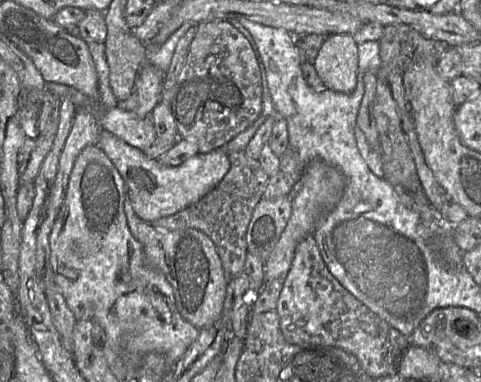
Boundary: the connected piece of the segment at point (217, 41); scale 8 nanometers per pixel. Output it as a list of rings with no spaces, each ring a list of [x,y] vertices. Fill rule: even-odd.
[[[226,19],[198,23],[171,91],[170,109],[179,138],[196,142],[199,153],[222,148],[260,116],[262,93],[259,63],[247,38]]]

